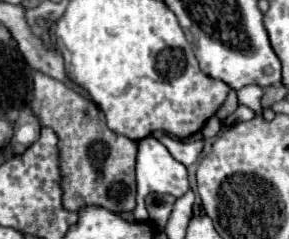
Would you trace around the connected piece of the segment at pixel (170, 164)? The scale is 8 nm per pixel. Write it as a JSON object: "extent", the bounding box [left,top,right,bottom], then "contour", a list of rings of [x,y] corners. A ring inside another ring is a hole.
{"extent":[133,135,189,221],"contour":[[[153,135],[141,139],[137,153],[137,196],[133,212],[136,221],[149,219],[146,208],[141,208],[147,193],[169,193],[173,197],[185,195],[189,189],[187,169],[173,159],[165,145]]]}

